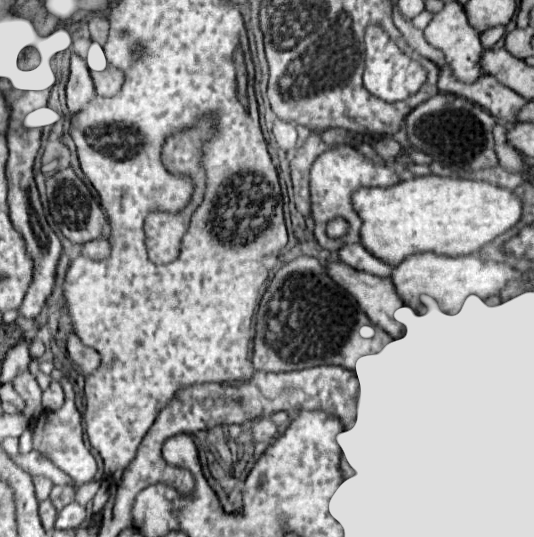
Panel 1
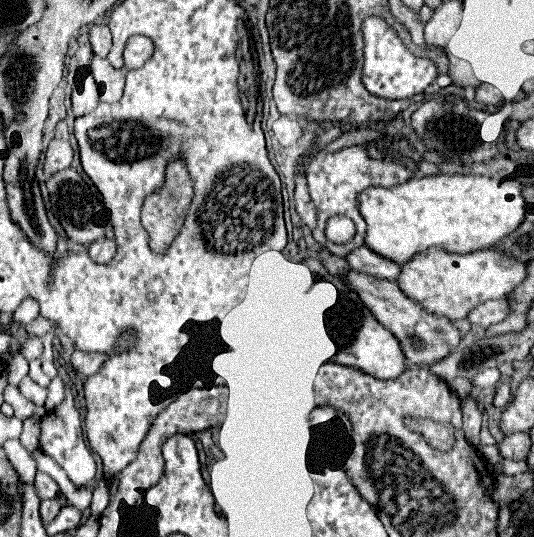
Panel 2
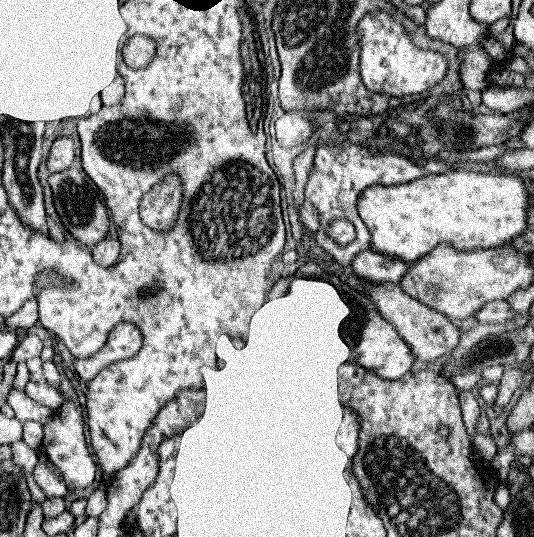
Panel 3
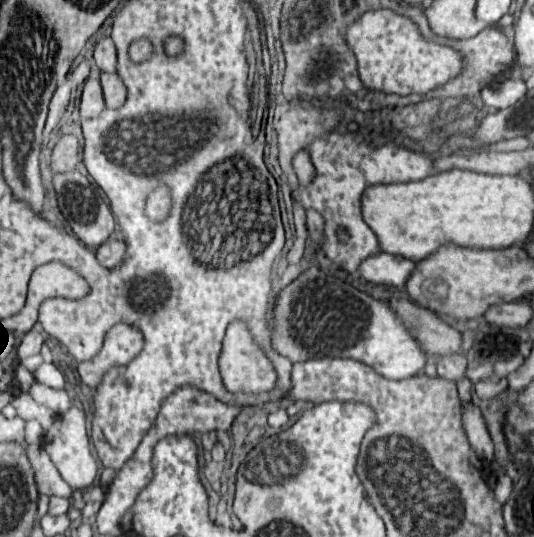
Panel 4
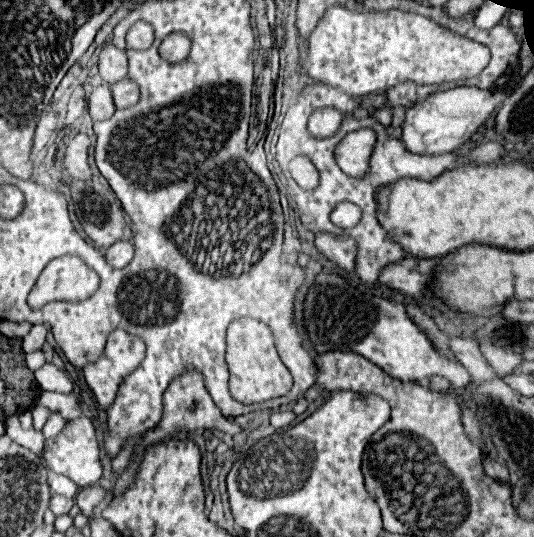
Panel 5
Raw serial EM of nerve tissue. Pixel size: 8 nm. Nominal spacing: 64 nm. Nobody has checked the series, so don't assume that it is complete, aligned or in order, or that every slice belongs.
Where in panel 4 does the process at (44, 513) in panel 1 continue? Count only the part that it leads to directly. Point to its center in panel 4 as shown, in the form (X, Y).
(58, 506)

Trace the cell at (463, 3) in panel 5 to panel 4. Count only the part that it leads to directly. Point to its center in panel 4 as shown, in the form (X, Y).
(460, 23)

